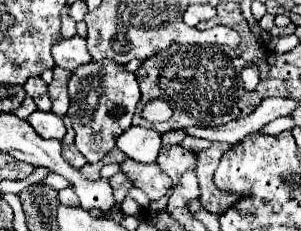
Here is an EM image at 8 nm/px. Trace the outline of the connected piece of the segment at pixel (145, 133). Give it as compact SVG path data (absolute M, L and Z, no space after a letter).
M131 126L119 136L117 148L137 162L155 162L161 148L161 134L151 128Z

